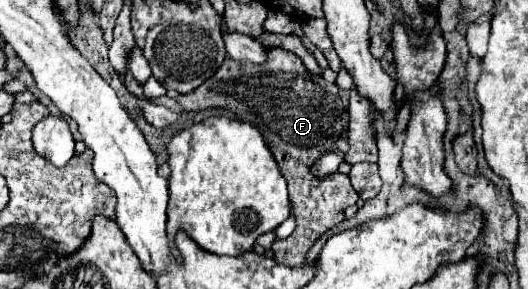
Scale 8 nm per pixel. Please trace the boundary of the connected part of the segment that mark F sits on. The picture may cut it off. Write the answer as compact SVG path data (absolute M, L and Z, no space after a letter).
M272 47L264 65L226 59L218 73L214 73L190 95L178 95L176 99L160 97L154 99L154 103L166 105L172 111L228 107L240 121L252 123L262 133L264 141L274 153L276 163L280 165L280 171L288 179L288 191L292 201L290 211L296 219L294 233L286 239L276 239L272 245L274 261L278 263L286 263L288 267L302 265L314 241L328 229L340 225L344 221L344 209L358 201L358 193L350 185L348 175L336 171L330 177L320 179L312 173L316 159L332 151L334 143L344 131L344 103L338 97L338 85L328 83L324 77L308 73L302 59L286 49Z

